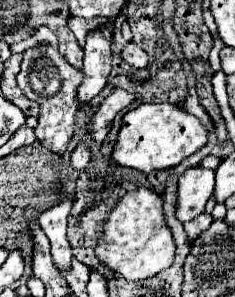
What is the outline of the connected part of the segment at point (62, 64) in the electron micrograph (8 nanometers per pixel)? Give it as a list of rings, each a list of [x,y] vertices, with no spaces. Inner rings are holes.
[[[30,48],[24,52],[22,58],[22,68],[20,74],[16,76],[18,86],[22,88],[22,92],[26,92],[26,96],[30,96],[30,100],[38,100],[42,114],[38,118],[38,126],[34,128],[38,142],[56,152],[62,154],[68,148],[68,142],[74,134],[74,114],[78,112],[78,86],[82,84],[82,72],[76,70],[74,66],[70,66],[56,48],[48,48],[46,52],[40,52],[36,48]]]

